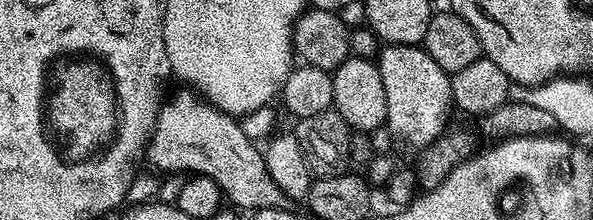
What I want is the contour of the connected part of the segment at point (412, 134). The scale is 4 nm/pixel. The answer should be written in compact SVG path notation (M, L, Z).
M388 45L378 53L382 87L386 91L388 120L386 127L397 142L405 141L413 151L425 149L445 132L448 109L453 108L452 78L430 59L423 47Z

